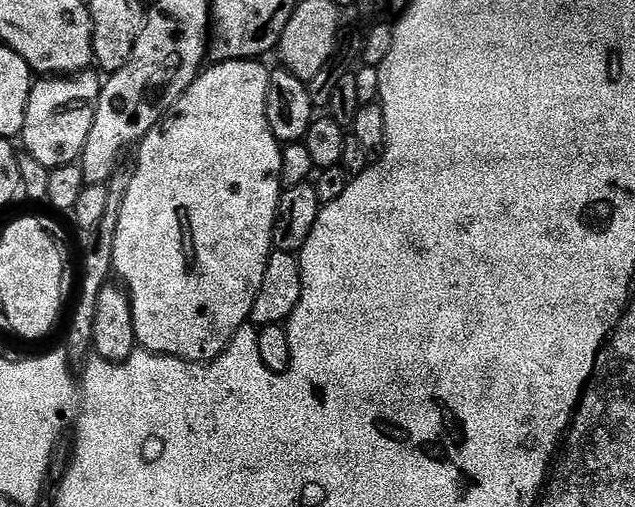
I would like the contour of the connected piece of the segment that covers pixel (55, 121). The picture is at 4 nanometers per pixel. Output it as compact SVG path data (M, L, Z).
M93 72L45 76L33 83L19 142L24 153L35 156L35 160L49 171L77 162L81 157L95 120L95 108L103 85L102 79L96 76Z

